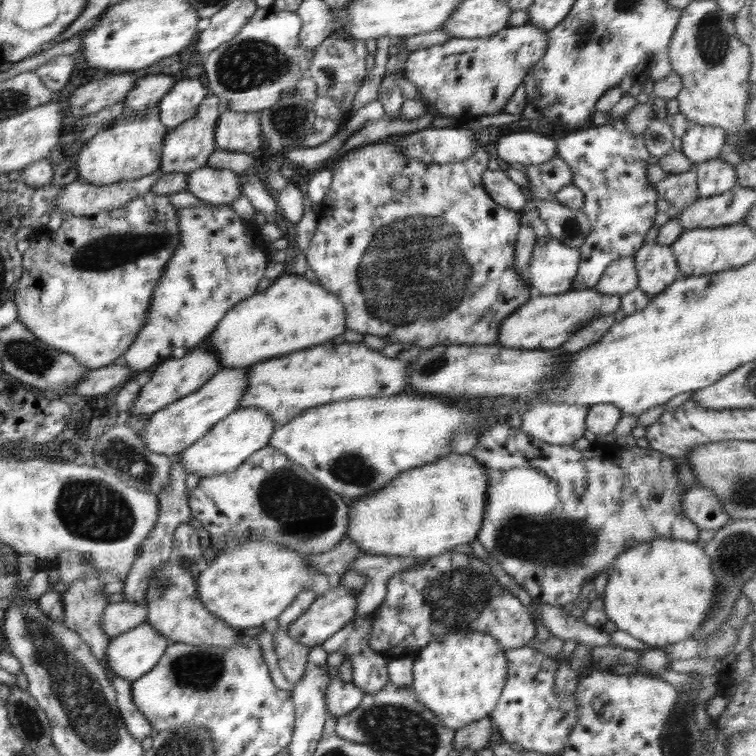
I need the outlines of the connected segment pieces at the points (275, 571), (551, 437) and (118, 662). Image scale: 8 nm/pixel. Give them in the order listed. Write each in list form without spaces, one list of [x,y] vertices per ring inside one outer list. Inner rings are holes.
[[[252,541],[222,551],[195,578],[198,597],[208,612],[238,630],[271,625],[300,592],[312,590],[318,597],[333,585],[331,577],[308,568],[306,556],[273,541]]]
[[[537,404],[522,414],[521,429],[545,443],[571,445],[586,432],[589,408],[582,404]]]
[[[148,622],[112,637],[106,648],[106,665],[120,677],[135,682],[151,671],[172,642]]]

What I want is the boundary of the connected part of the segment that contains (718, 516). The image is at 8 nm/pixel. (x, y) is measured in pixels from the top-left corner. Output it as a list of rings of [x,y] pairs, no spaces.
[[[702,486],[686,488],[682,496],[682,511],[699,529],[720,530],[733,522],[732,517],[724,511],[718,495],[712,489]]]

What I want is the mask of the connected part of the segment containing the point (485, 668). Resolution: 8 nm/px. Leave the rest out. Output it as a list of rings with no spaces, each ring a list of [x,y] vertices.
[[[468,629],[432,639],[413,660],[411,687],[416,698],[440,719],[440,724],[454,730],[491,716],[508,674],[505,650],[498,639]]]

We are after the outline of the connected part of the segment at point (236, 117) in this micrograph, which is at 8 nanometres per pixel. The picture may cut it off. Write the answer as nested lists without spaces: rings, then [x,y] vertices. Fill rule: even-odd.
[[[226,111],[218,118],[214,141],[218,149],[251,154],[262,146],[262,135],[258,113]]]

